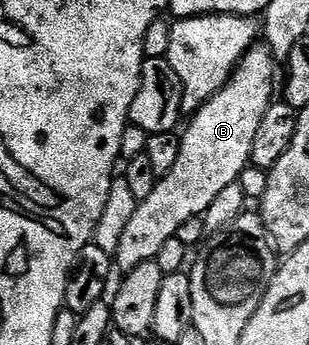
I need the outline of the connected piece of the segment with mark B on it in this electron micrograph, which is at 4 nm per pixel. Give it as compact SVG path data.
M254 44L242 56L225 87L189 118L190 126L180 133L180 155L176 155L172 171L158 178L148 199L138 202L135 214L120 238L117 268L119 265L122 271L129 271L140 267L140 263L155 260L160 247L176 237L182 224L205 215L208 207L212 207L212 199L216 199L224 187L237 182L238 176L250 164L252 139L256 139L260 119L264 119L264 111L268 111L276 97L274 64L276 58L270 46Z

